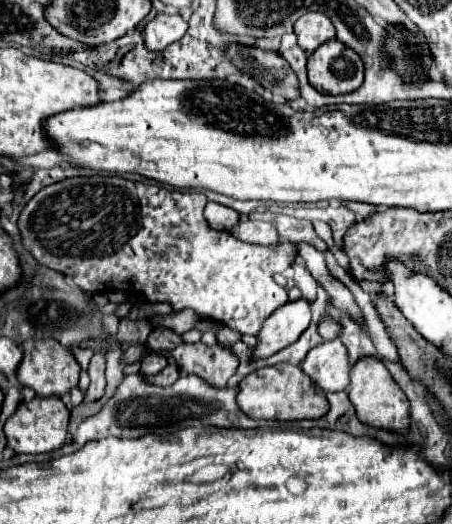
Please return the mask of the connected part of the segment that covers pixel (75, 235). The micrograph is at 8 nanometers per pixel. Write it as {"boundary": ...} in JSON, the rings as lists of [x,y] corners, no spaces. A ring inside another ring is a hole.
{"boundary":[[[92,175],[92,177],[68,177],[62,179],[54,185],[44,187],[40,193],[36,193],[28,205],[24,207],[24,211],[20,213],[18,219],[18,227],[22,233],[22,243],[24,247],[36,257],[38,263],[62,271],[64,275],[70,275],[74,279],[74,283],[78,287],[82,287],[82,291],[86,293],[96,293],[96,291],[108,291],[108,289],[122,289],[126,293],[144,293],[144,297],[148,301],[168,301],[172,303],[174,311],[182,311],[182,309],[192,309],[196,311],[200,317],[208,317],[214,321],[220,321],[224,325],[228,325],[230,329],[238,331],[238,333],[248,333],[254,335],[258,333],[258,327],[262,327],[262,319],[266,319],[266,315],[270,315],[270,311],[278,309],[280,305],[284,305],[286,299],[286,291],[282,291],[280,285],[274,283],[274,275],[286,271],[288,267],[292,267],[292,263],[296,261],[294,253],[296,247],[294,243],[278,243],[274,247],[270,245],[254,245],[254,243],[244,243],[240,239],[234,239],[230,233],[226,231],[214,231],[206,225],[206,219],[202,215],[204,205],[208,203],[208,197],[202,191],[170,191],[162,185],[146,185],[146,183],[134,183],[134,181],[126,181],[118,175]]]}

